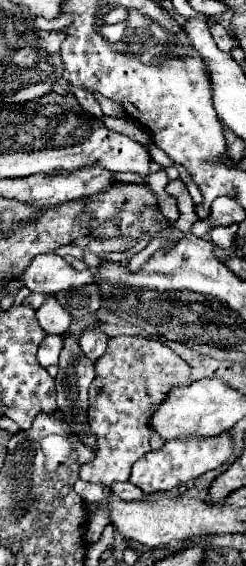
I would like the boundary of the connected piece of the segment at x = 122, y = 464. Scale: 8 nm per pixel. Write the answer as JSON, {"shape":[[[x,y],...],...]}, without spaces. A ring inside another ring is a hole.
{"shape":[[[141,335],[116,336],[109,339],[106,351],[100,361],[96,361],[96,377],[90,385],[90,427],[98,435],[96,459],[80,467],[80,479],[90,483],[112,485],[114,481],[128,481],[132,465],[150,451],[150,429],[146,419],[152,409],[164,401],[172,387],[184,387],[190,383],[190,365],[186,365],[168,345],[156,338]]]}

